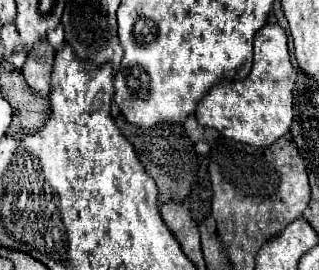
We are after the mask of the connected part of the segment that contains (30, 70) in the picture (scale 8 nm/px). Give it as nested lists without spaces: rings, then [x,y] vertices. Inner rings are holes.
[[[42,42],[42,46],[38,46],[38,54],[28,54],[22,74],[30,84],[32,92],[36,92],[38,96],[48,98],[50,94],[52,66],[54,66],[54,48],[48,42]]]

